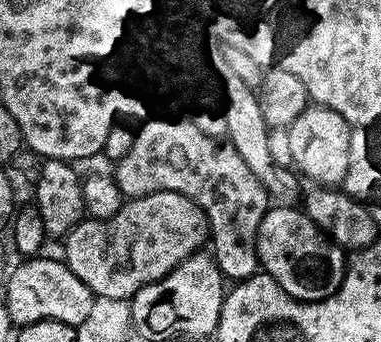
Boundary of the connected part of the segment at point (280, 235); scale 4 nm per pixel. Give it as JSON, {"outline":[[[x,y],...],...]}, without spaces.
{"outline":[[[276,204],[268,208],[259,228],[259,264],[295,301],[324,301],[339,289],[345,272],[345,253],[298,208]]]}

